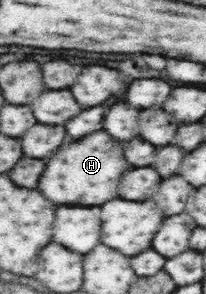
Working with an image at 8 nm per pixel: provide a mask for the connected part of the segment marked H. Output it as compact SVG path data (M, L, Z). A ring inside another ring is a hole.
M96 131L88 137L78 139L76 143L62 145L48 161L42 177L40 191L46 199L58 205L102 205L116 195L122 173L130 169L130 163L124 159L122 147L106 131Z

